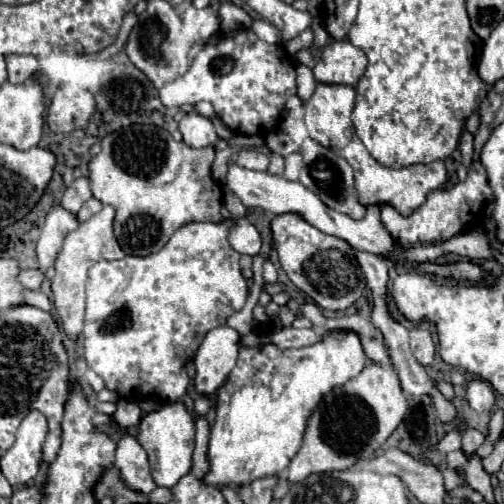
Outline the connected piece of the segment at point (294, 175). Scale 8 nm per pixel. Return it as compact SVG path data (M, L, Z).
M289 154L289 156L285 156L285 172L283 172L283 176L287 180L297 180L301 164L303 164L301 154Z

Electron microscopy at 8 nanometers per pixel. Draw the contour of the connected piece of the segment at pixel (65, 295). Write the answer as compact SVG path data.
M103 206L103 210L89 220L81 222L77 230L67 234L63 250L59 252L55 260L57 274L51 280L51 290L55 298L55 308L59 312L59 318L63 322L63 330L69 338L79 338L83 330L83 314L85 314L85 282L87 282L87 270L97 260L119 260L126 256L121 250L115 234L113 234L113 218L115 210L111 206Z

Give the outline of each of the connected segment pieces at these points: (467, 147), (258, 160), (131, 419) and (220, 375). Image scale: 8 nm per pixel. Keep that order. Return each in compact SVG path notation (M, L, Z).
M463 132L461 140L459 140L459 150L463 154L463 164L469 166L473 160L473 136L469 132Z
M241 150L237 156L237 164L249 170L267 170L269 156L257 150Z
M117 400L115 404L117 404L117 410L111 414L111 420L115 422L115 426L125 430L125 428L131 428L131 426L139 424L143 412L137 404L127 402L127 400Z
M231 326L213 328L195 356L195 388L201 394L213 394L229 376L237 362L241 336Z

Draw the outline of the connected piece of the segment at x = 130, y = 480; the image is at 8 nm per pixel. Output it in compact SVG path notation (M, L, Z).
M123 434L123 438L119 438L115 450L115 466L119 468L123 482L131 490L149 494L155 488L147 462L147 452L139 446L133 434Z

